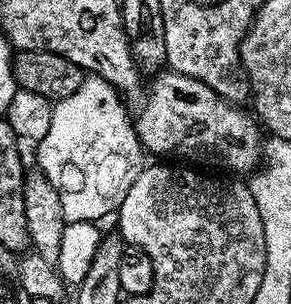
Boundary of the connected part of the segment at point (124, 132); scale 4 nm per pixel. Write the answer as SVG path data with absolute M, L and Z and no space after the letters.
M88 74L77 93L54 104L53 122L49 124L49 133L45 133L45 137L37 144L38 170L42 171L59 191L67 223L95 223L106 215L114 216L125 201L125 193L129 193L133 181L144 166L142 155L145 155L145 148L139 141L139 134L135 132L132 116L127 116L127 111L119 100L119 94L117 88L100 74Z

